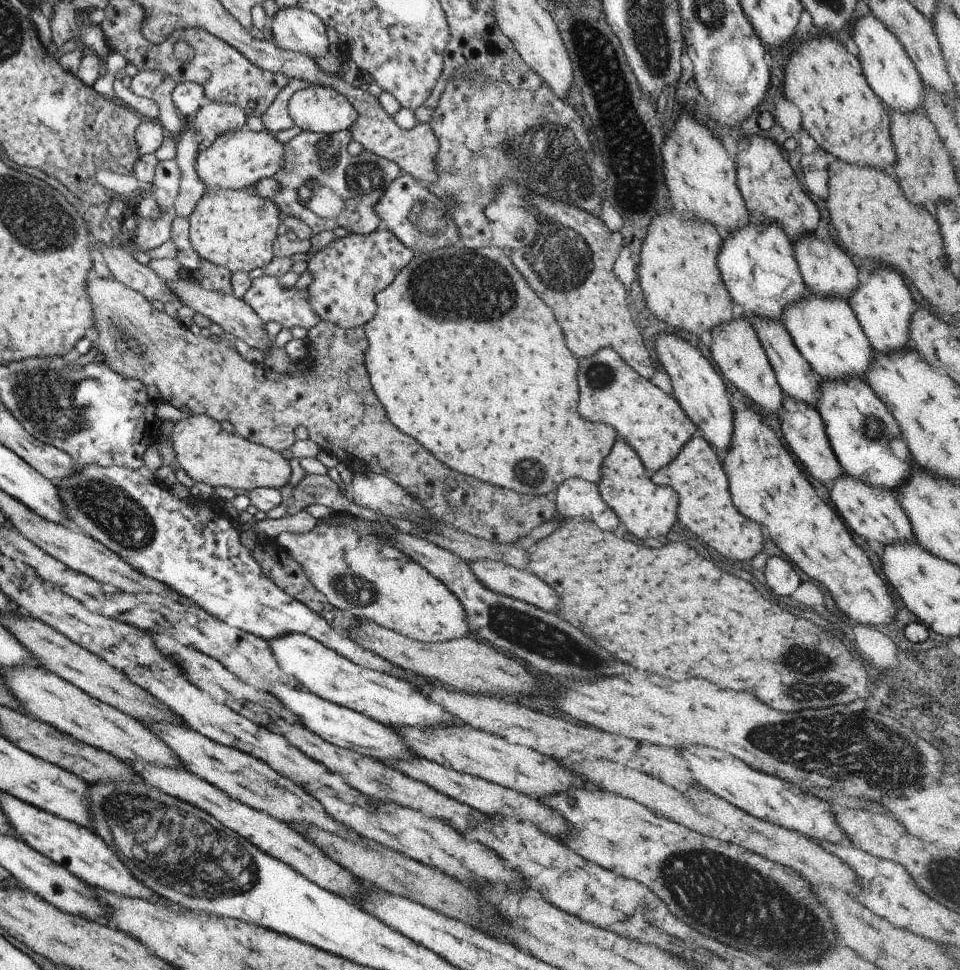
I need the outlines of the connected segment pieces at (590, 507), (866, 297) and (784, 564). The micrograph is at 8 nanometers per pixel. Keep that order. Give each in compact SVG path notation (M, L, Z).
M569 477L560 482L551 495L556 511L565 520L587 519L604 531L614 531L619 519L603 502L595 483Z
M876 264L875 270L867 275L865 282L859 283L852 290L847 301L873 352L890 353L911 347L908 324L917 304L897 271L887 265Z
M779 556L767 558L765 564L765 580L767 586L779 594L779 596L789 596L799 586L799 576L793 570L793 566Z

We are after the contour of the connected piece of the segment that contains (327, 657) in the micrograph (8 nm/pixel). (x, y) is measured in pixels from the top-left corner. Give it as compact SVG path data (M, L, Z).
M286 634L267 642L277 666L295 678L305 690L323 700L357 711L390 727L449 727L458 723L457 718L439 703L422 695L419 687L409 680L357 666L307 635Z

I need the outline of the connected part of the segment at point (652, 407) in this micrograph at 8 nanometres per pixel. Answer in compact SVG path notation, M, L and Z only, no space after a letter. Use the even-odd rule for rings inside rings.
M600 348L588 357L579 357L577 412L583 419L607 423L639 457L648 473L665 466L693 436L696 426L682 411L679 403L657 385L639 376L610 348Z

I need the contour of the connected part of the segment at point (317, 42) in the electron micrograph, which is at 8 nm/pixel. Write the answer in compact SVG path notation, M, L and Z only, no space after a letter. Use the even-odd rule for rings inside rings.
M299 5L277 9L267 20L275 46L286 51L312 54L313 57L327 55L329 43L325 36L326 26L319 17Z

